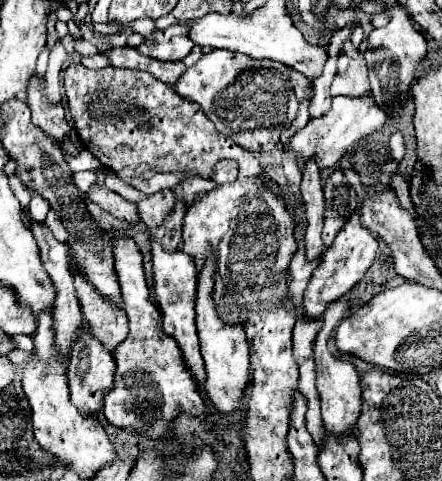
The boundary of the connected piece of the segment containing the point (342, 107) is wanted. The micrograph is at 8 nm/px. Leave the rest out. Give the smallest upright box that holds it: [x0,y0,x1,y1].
[290,95,386,171]

